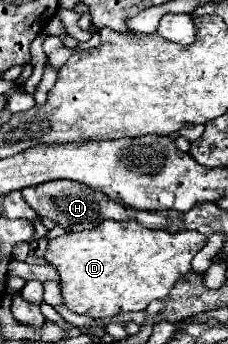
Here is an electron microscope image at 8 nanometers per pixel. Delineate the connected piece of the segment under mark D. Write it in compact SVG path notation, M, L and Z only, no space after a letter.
M100 221L92 229L72 231L70 235L62 235L50 239L46 249L46 259L56 265L60 273L60 287L64 303L70 311L88 315L92 319L104 319L118 315L122 311L144 311L148 303L162 299L170 293L174 283L184 277L192 269L192 257L206 245L206 239L196 231L180 231L170 233L162 229L148 229L138 223L118 223L118 221Z

